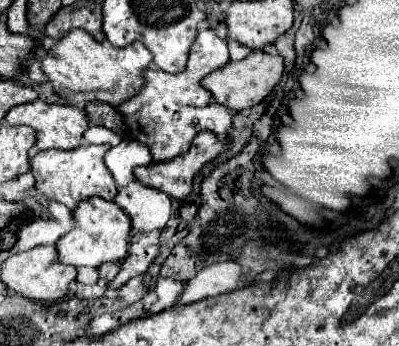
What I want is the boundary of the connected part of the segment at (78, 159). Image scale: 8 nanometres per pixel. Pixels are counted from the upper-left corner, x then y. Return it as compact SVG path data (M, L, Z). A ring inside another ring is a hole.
M82 145L72 151L60 151L60 149L38 151L30 159L30 171L36 179L36 189L44 193L48 199L60 201L70 209L74 209L80 201L92 195L112 201L116 197L116 183L112 179L112 173L104 165L104 155L108 149L110 145Z

